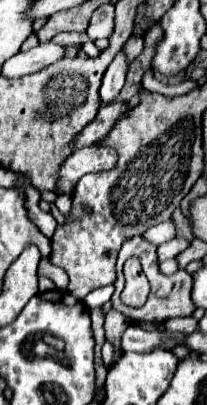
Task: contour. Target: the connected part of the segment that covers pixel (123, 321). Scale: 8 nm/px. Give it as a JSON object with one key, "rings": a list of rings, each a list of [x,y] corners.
{"rings":[[[114,309],[109,310],[109,313],[105,315],[105,334],[106,339],[115,347],[115,360],[121,358],[124,354],[120,348],[120,336],[126,330],[129,325],[127,317],[123,317],[122,313],[115,311]]]}

